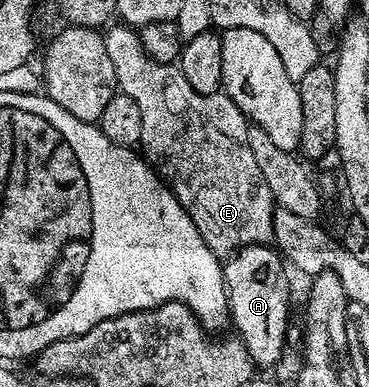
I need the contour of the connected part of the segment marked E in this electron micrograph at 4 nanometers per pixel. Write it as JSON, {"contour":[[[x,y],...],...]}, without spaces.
{"contour":[[[122,22],[112,23],[103,32],[103,41],[113,62],[118,91],[133,98],[141,109],[138,147],[142,155],[171,189],[177,202],[181,202],[209,250],[226,258],[251,244],[270,245],[275,238],[273,218],[277,205],[269,190],[269,182],[265,182],[265,174],[261,174],[261,166],[257,166],[253,149],[249,146],[249,121],[243,111],[222,90],[208,96],[197,94],[193,86],[185,82],[185,74],[178,66],[157,62],[145,51],[134,27]]]}

